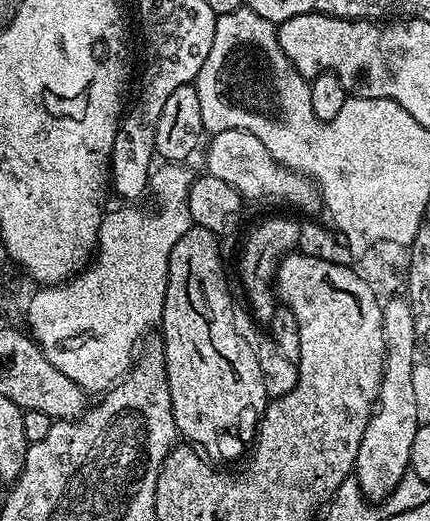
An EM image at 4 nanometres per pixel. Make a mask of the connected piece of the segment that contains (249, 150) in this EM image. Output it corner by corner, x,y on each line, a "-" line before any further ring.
229,128
229,132
217,132
210,135
211,143
207,146
206,173
225,180
233,188
237,188
244,200
251,198
255,202
267,202
272,198
275,202
284,202
295,210
304,210
305,215
315,216
321,210
321,195
318,186
298,170
290,170
285,164
279,162
253,136
253,132
245,132
241,128

